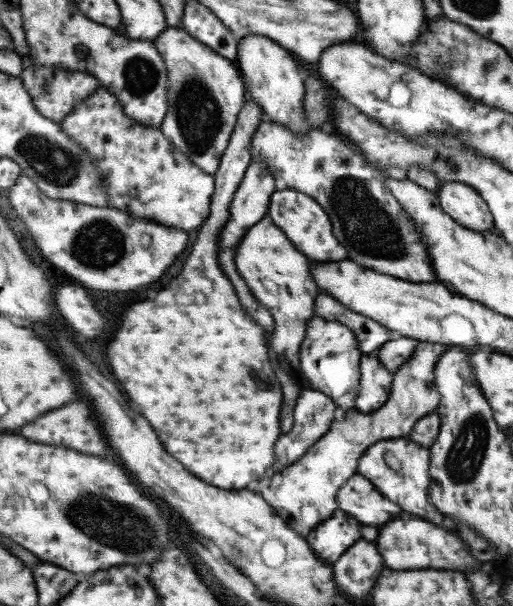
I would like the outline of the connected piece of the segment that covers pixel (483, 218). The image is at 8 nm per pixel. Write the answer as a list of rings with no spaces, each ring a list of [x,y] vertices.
[[[458,181],[440,183],[436,192],[439,206],[463,228],[475,232],[493,230],[493,220],[479,193]]]

